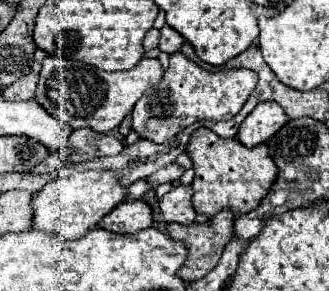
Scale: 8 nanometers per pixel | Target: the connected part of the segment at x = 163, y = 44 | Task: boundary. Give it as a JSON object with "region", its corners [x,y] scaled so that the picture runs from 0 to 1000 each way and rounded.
{"region":[[[498,89],[498,96],[486,103],[486,158],[480,158],[480,165],[486,165],[492,179],[529,186],[529,179],[547,172],[553,151],[559,151],[559,131],[553,131],[529,96]]]}

